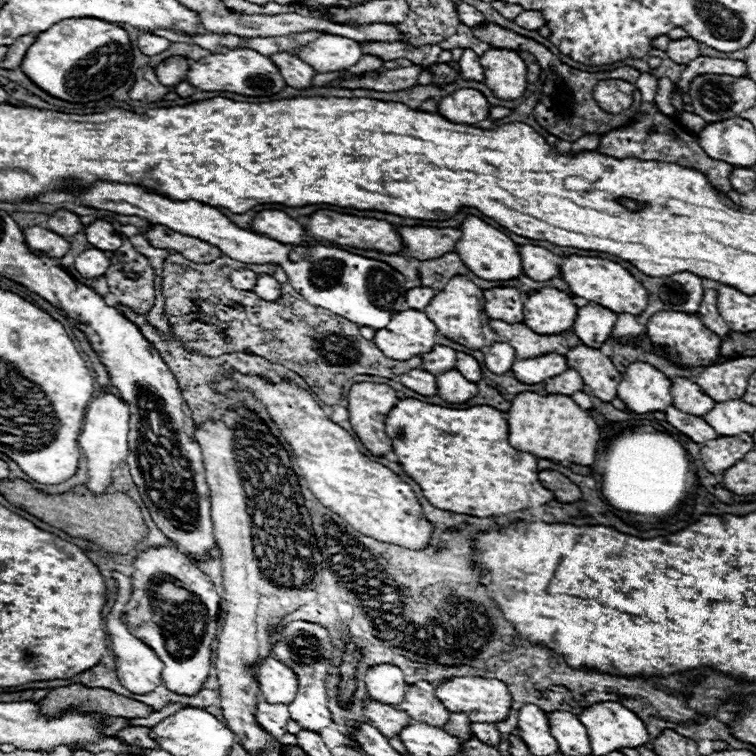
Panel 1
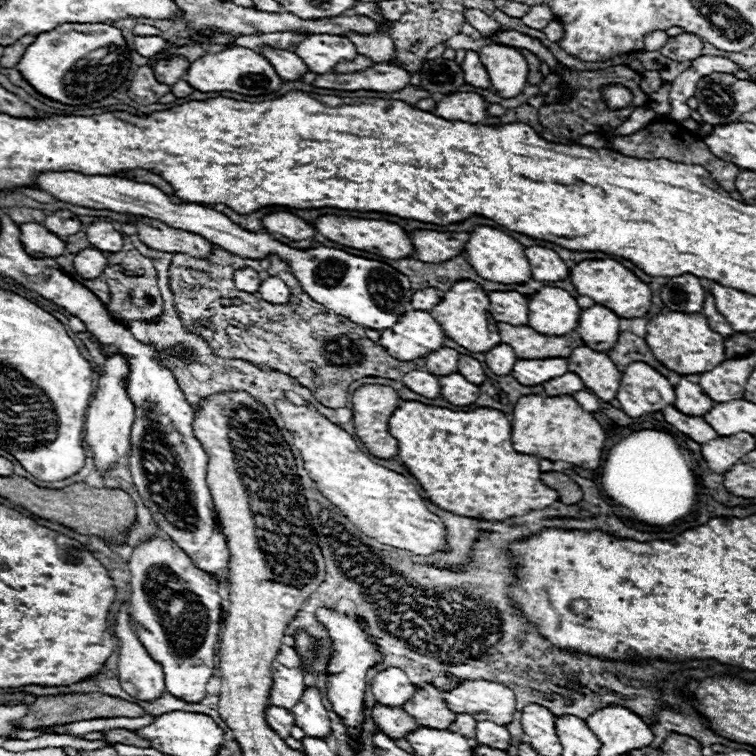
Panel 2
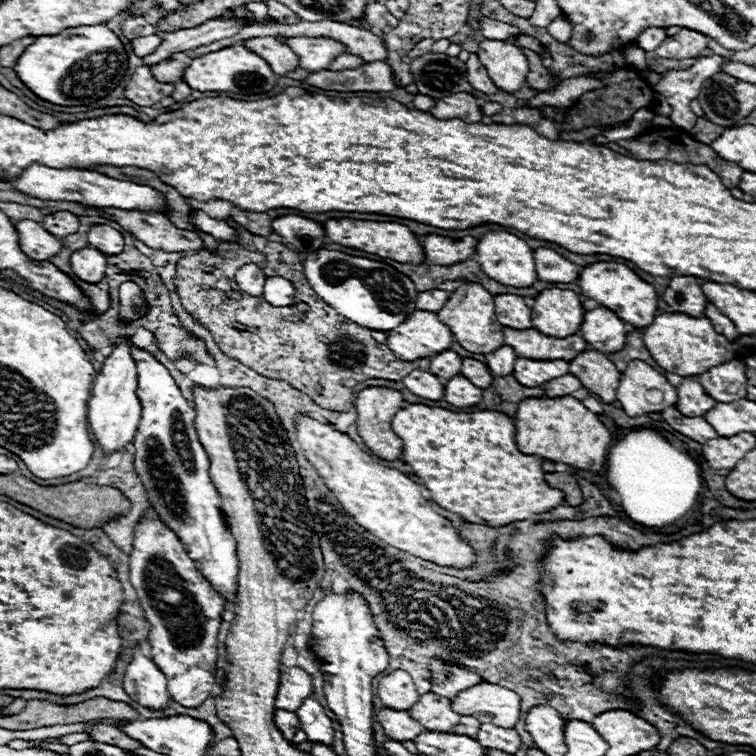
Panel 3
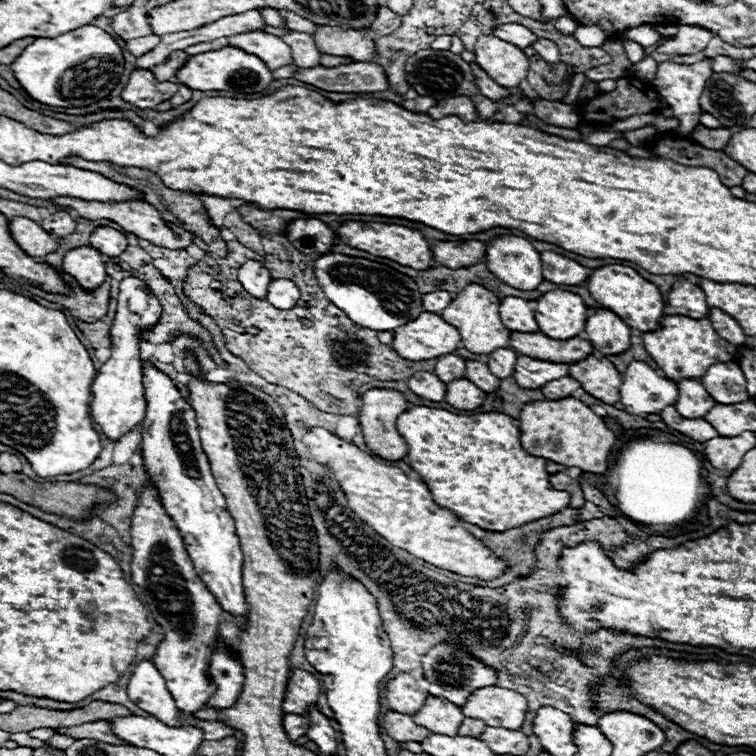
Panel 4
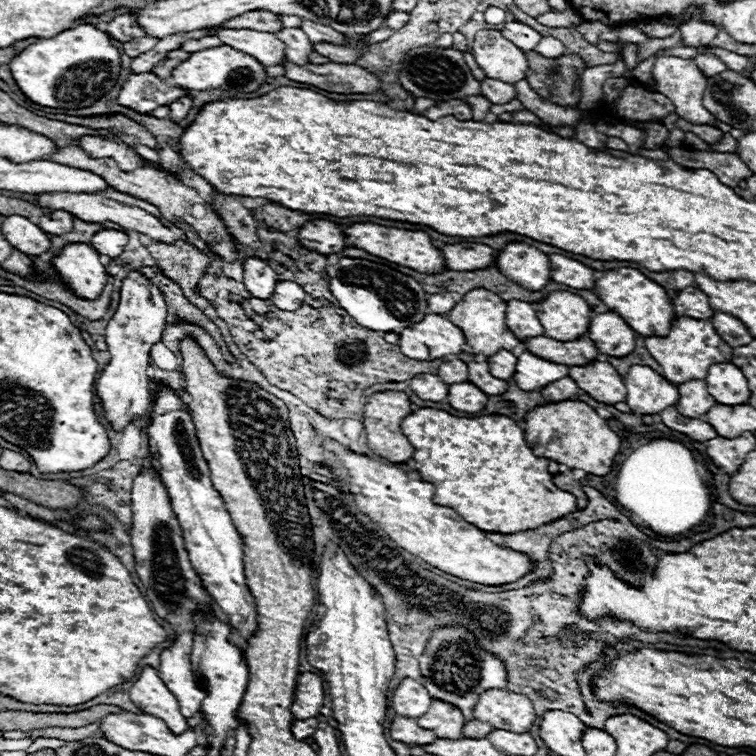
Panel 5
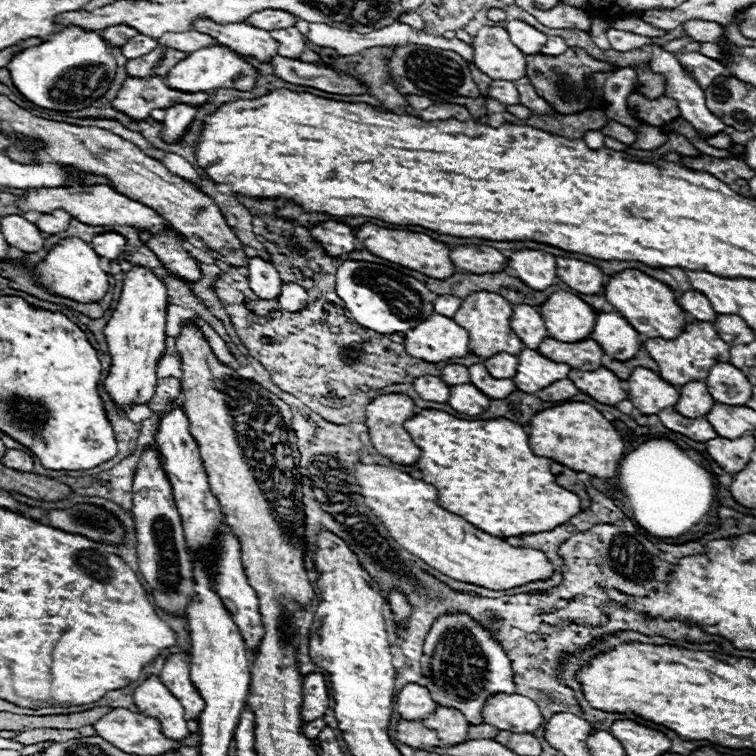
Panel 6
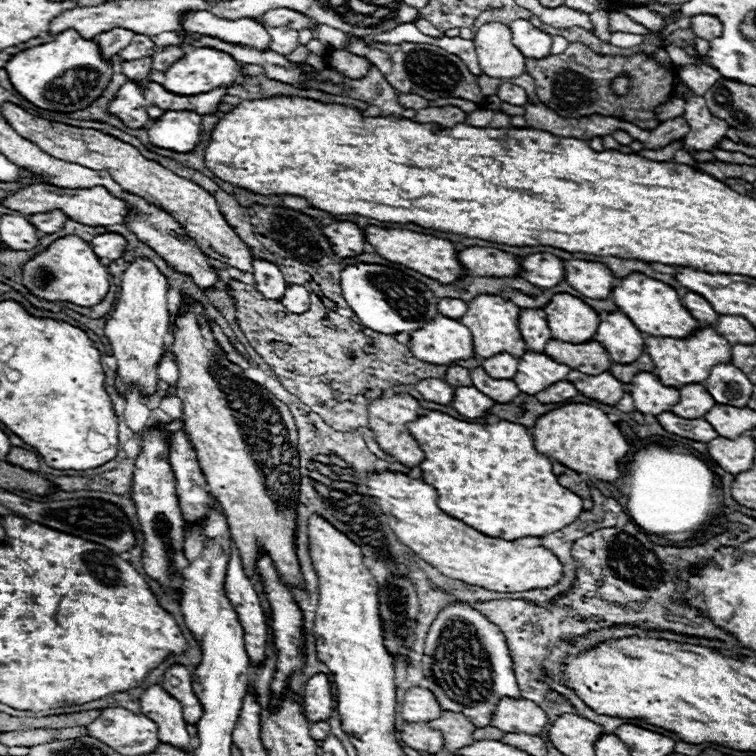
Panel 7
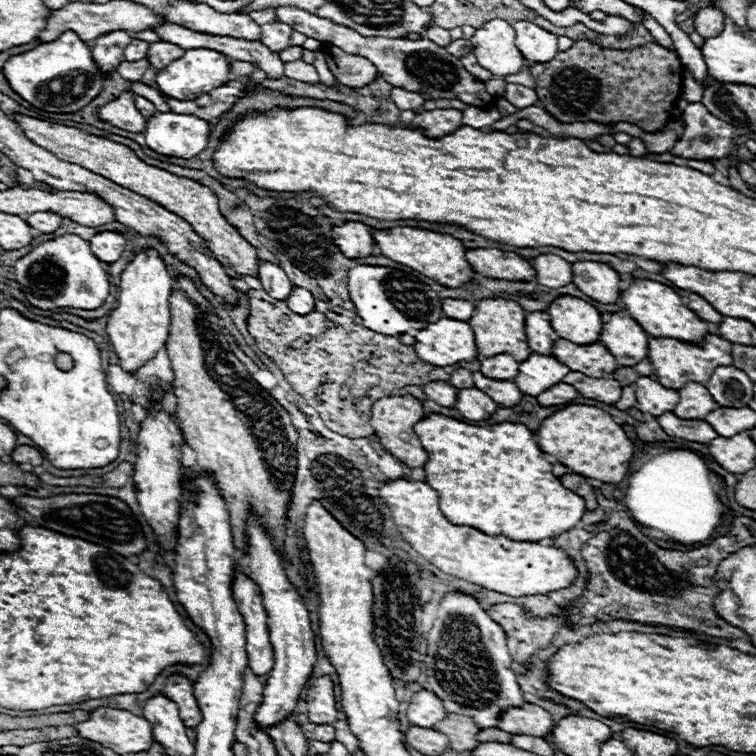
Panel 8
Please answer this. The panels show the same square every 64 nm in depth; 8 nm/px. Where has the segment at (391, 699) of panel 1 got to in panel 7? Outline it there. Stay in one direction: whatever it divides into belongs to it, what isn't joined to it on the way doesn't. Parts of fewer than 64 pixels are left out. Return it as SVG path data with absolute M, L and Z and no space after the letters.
M410 688L404 696L402 704L402 716L406 722L424 722L436 720L442 716L442 708L438 700L434 700L434 694L426 688Z

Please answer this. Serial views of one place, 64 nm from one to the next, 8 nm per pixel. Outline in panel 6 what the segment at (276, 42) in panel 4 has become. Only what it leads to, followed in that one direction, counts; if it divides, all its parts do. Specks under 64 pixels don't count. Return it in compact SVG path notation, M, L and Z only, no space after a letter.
M198 18L194 20L194 30L212 36L220 44L226 44L236 52L252 54L258 58L258 62L266 62L270 56L276 54L276 48L278 48L270 32L246 22L216 24L210 18Z

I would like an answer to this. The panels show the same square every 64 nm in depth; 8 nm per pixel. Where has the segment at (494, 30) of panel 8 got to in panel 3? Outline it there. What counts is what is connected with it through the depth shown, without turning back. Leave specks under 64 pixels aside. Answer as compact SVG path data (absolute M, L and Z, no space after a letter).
M484 38L478 44L476 56L480 64L488 70L492 82L504 92L516 92L526 82L528 74L528 60L520 52L518 46L502 40L488 40Z

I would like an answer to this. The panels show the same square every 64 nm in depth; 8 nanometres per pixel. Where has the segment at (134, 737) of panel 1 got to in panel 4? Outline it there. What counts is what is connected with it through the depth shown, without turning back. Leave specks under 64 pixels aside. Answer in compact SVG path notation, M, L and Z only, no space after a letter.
M106 720L100 722L88 722L82 726L70 726L70 728L58 728L58 734L66 734L72 736L76 740L80 738L94 738L94 740L102 740L108 744L124 744L120 738L116 738L108 726Z

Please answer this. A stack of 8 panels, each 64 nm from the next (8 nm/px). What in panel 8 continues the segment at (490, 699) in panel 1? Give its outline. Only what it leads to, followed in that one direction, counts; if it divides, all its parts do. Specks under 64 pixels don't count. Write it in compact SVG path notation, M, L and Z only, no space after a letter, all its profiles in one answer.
M526 702L522 708L504 710L498 728L504 732L510 732L510 734L522 732L526 736L546 738L554 728L554 720L552 720L552 714L548 710Z

